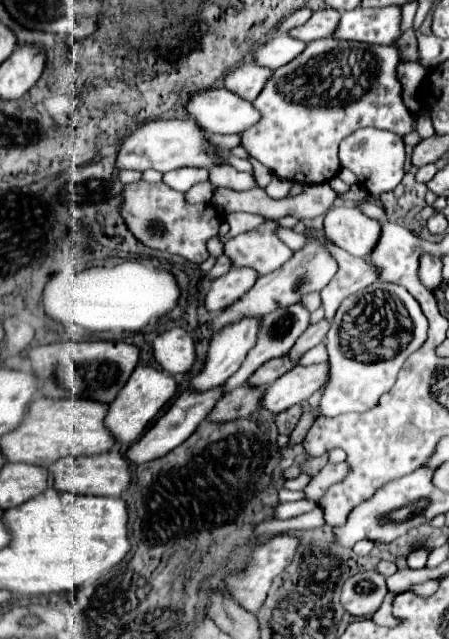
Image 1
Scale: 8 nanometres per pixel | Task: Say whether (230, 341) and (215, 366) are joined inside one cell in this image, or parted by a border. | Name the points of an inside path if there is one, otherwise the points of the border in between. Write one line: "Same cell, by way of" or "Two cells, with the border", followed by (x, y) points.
Same cell, by way of (221, 354)

